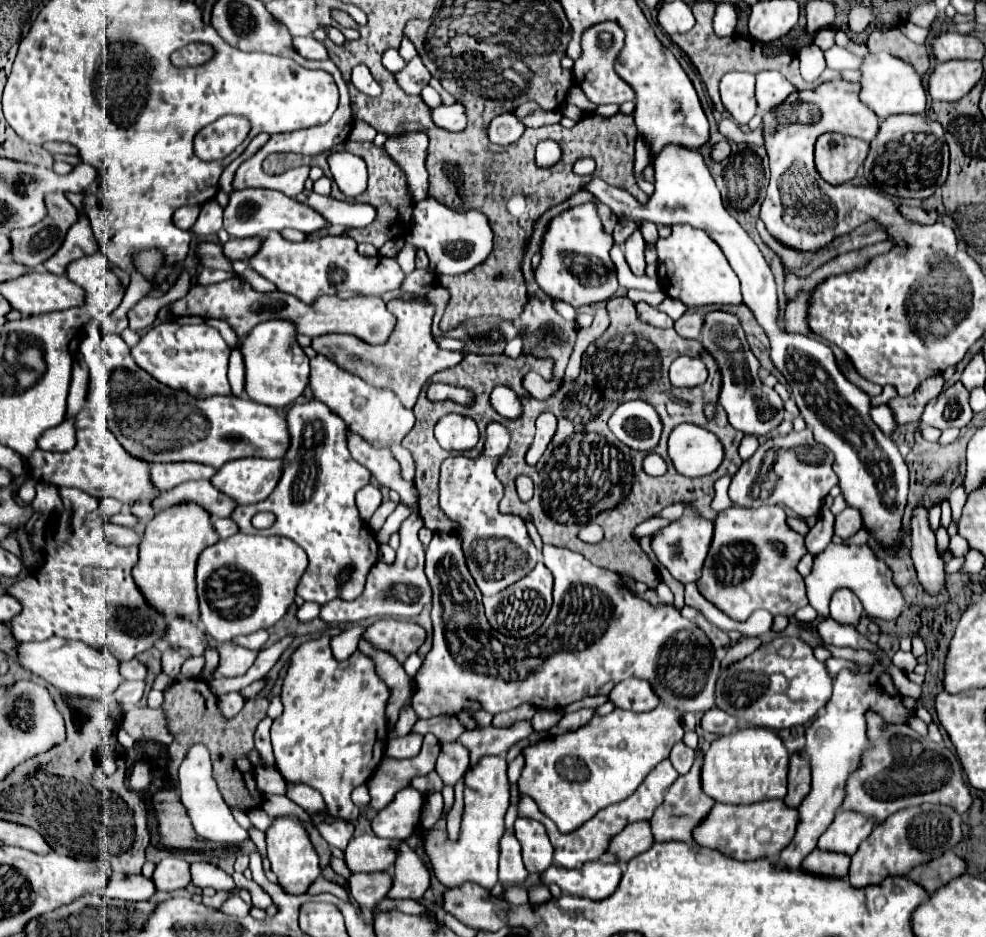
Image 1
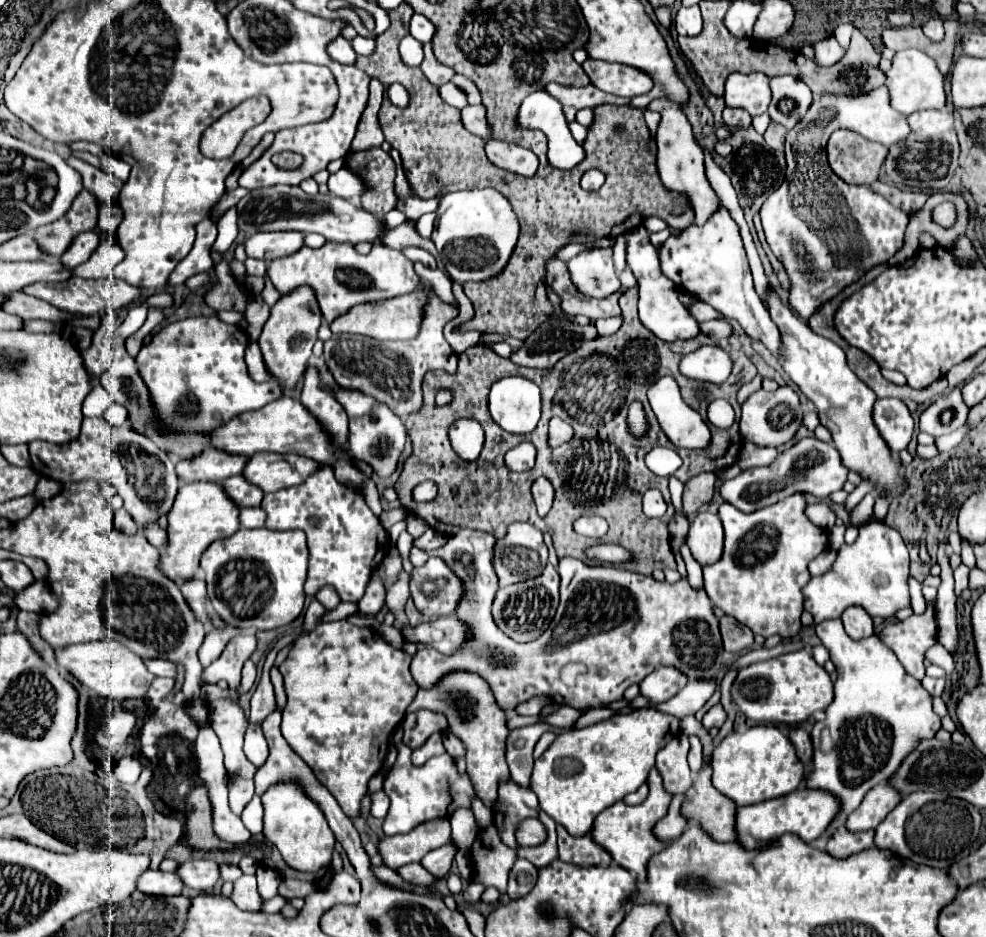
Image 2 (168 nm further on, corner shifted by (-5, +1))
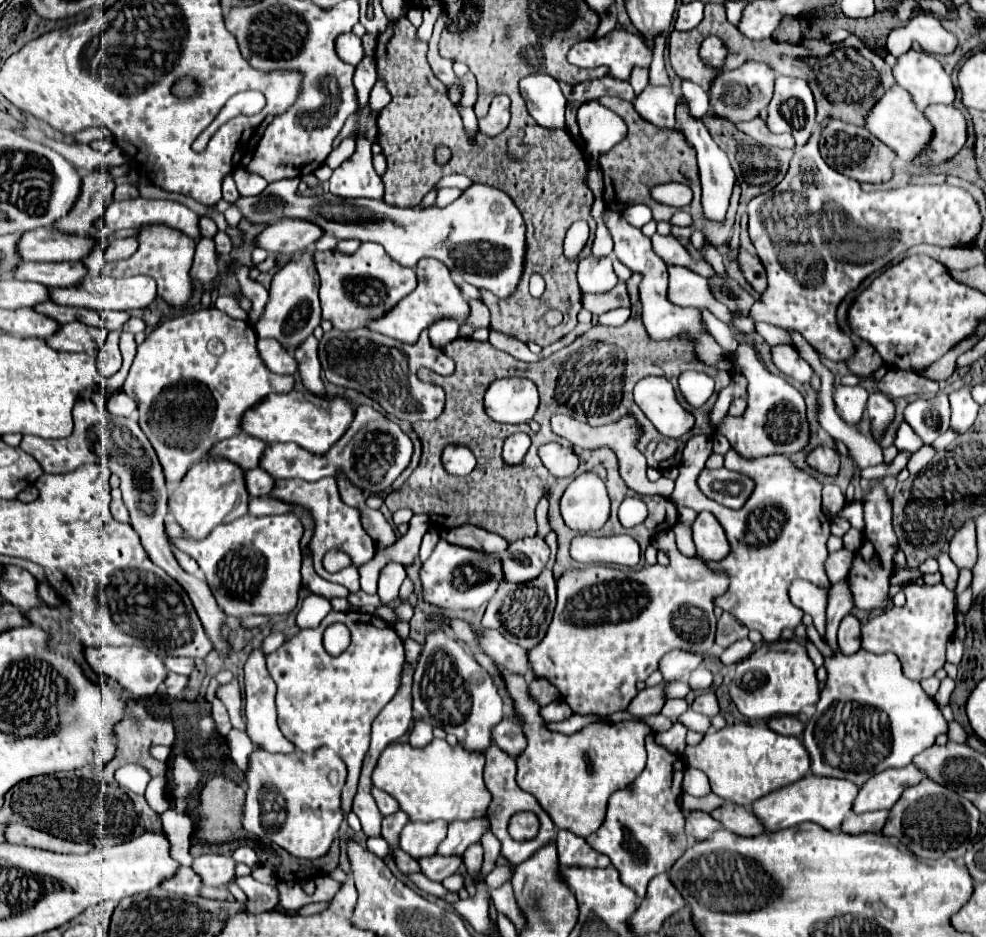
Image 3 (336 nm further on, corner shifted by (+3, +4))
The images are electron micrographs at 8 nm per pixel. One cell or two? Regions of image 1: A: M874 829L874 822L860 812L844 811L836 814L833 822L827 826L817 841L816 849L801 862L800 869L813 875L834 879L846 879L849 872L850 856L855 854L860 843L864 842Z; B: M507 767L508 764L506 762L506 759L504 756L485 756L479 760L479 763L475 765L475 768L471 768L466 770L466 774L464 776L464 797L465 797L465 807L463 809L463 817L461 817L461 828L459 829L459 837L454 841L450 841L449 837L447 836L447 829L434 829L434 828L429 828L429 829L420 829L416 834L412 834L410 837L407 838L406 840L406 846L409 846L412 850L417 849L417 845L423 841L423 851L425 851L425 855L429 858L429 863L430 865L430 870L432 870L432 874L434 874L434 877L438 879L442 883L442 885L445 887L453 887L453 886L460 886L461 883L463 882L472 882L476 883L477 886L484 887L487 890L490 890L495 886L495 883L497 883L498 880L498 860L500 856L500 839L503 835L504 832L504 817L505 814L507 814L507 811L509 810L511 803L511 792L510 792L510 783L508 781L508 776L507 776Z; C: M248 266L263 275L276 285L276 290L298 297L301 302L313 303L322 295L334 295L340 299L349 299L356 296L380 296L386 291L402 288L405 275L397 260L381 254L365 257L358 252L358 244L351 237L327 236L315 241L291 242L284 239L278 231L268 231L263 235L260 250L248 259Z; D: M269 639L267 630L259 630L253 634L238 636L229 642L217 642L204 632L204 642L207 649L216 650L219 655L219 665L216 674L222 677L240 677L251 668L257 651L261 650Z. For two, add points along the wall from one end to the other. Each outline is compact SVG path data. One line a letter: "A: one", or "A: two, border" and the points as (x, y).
A: two, border (816, 849), (838, 851), (849, 856)
B: one
C: one
D: two, border (231, 640), (244, 646), (256, 651)

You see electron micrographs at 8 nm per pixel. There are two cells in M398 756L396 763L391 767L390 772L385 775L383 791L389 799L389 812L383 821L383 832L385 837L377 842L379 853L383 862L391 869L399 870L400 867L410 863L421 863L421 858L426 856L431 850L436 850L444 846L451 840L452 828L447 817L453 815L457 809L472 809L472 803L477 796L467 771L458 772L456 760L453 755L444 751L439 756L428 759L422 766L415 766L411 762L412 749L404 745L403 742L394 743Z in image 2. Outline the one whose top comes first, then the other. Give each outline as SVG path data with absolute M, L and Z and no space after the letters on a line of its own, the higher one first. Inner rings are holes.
M403 742L394 743L398 756L390 772L385 775L383 791L389 799L389 812L383 821L385 836L407 834L421 826L424 822L438 818L447 818L457 809L472 809L472 803L477 796L467 771L458 772L453 755L444 751L439 756L428 759L422 766L415 766L411 762L412 749Z
M438 818L422 823L407 834L385 836L377 844L385 865L397 871L406 864L421 863L428 852L448 843L451 833L447 818Z

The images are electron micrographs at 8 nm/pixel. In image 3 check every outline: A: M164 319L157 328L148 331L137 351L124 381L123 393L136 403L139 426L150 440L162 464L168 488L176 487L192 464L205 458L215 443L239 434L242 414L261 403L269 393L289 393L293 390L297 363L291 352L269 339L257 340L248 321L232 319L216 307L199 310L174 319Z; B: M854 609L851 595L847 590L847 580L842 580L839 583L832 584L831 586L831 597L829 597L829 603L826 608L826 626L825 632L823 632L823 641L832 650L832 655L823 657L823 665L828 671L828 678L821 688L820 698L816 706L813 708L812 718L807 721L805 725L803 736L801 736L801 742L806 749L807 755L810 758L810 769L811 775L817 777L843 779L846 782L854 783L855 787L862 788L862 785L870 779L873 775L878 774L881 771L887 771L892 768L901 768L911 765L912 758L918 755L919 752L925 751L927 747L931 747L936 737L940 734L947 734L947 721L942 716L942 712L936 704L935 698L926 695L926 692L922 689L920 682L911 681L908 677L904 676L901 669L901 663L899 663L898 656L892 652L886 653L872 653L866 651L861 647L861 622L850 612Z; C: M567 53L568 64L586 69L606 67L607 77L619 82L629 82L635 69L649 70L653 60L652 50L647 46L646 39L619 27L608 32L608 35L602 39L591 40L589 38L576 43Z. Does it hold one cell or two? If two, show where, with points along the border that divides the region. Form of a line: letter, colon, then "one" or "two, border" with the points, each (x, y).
A: two, border (257, 340), (255, 347), (260, 360), (275, 374), (290, 374), (292, 376)
B: two, border (849, 614), (846, 614), (838, 623), (836, 642), (845, 653), (857, 651), (860, 646)
C: one

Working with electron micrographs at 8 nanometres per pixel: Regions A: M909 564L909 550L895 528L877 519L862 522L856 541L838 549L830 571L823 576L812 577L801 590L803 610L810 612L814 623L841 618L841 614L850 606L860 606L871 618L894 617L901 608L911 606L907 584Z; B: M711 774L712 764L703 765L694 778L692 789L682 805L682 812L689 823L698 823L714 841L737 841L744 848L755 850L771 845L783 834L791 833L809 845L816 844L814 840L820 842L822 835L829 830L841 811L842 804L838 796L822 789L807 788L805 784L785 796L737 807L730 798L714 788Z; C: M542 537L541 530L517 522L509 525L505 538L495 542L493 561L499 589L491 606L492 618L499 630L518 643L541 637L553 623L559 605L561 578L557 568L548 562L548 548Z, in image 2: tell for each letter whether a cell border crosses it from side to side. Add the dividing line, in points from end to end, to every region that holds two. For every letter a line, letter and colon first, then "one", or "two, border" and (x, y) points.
A: one
B: two, border (737, 807), (734, 813), (734, 829), (737, 834), (737, 840)
C: two, border (548, 562), (537, 576), (499, 588)

